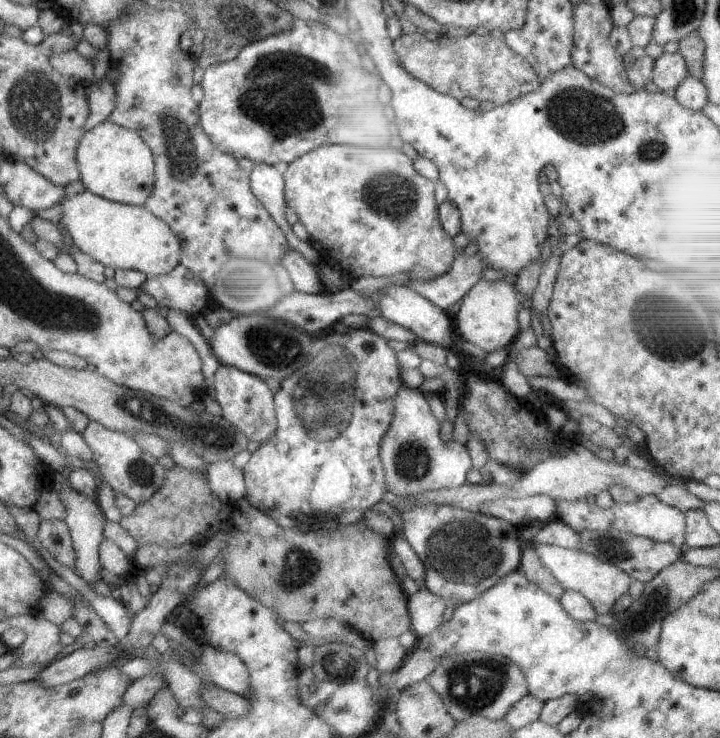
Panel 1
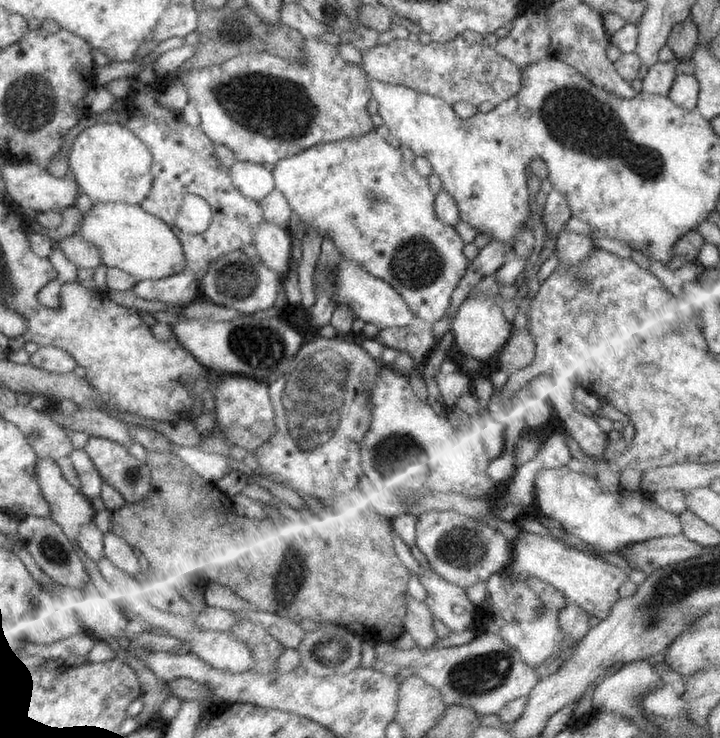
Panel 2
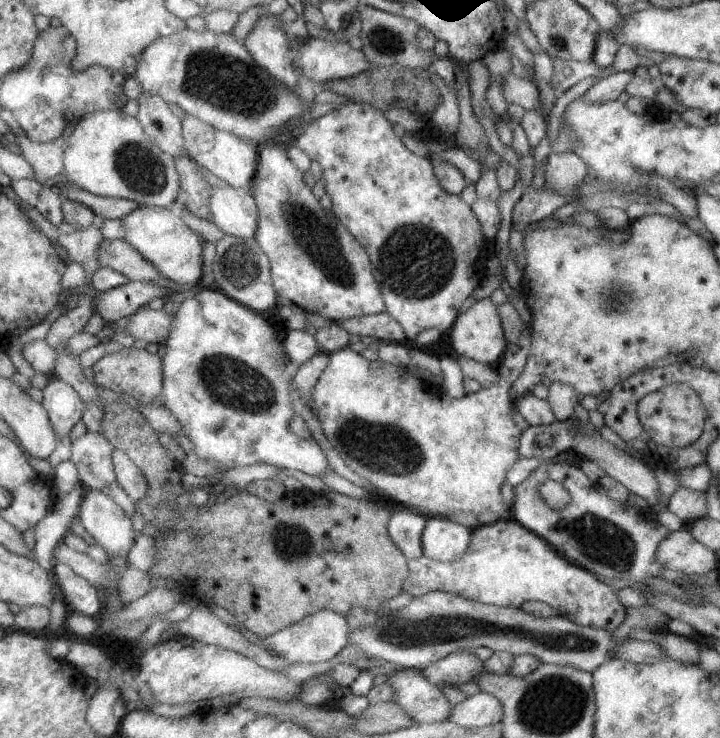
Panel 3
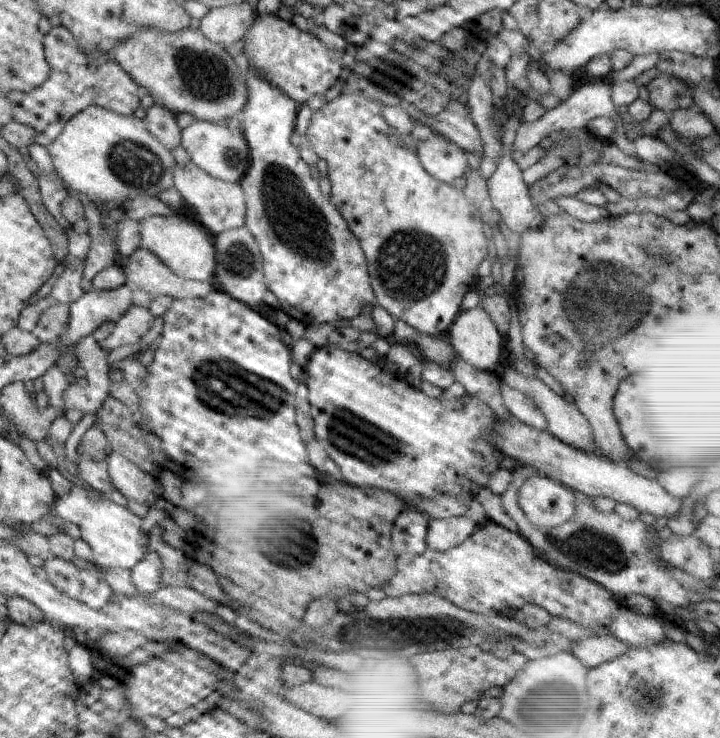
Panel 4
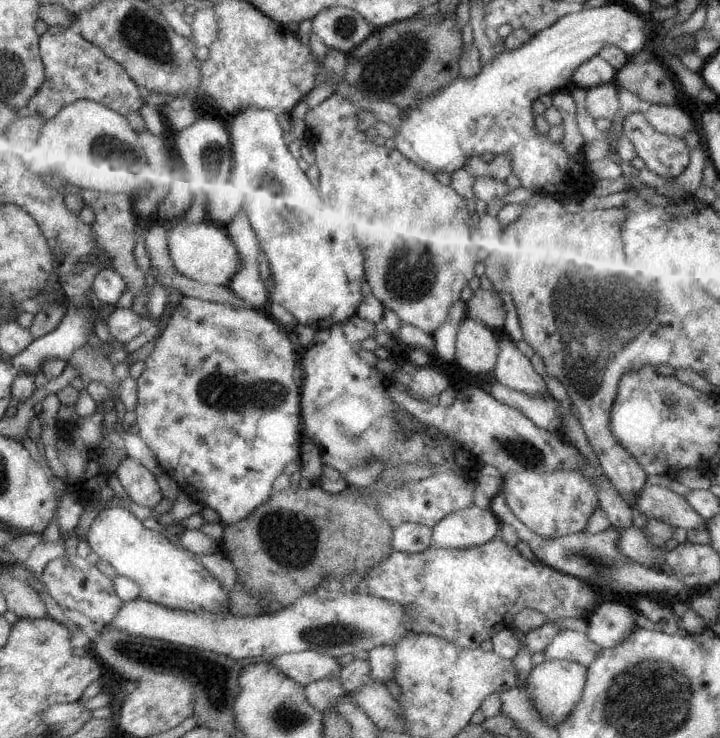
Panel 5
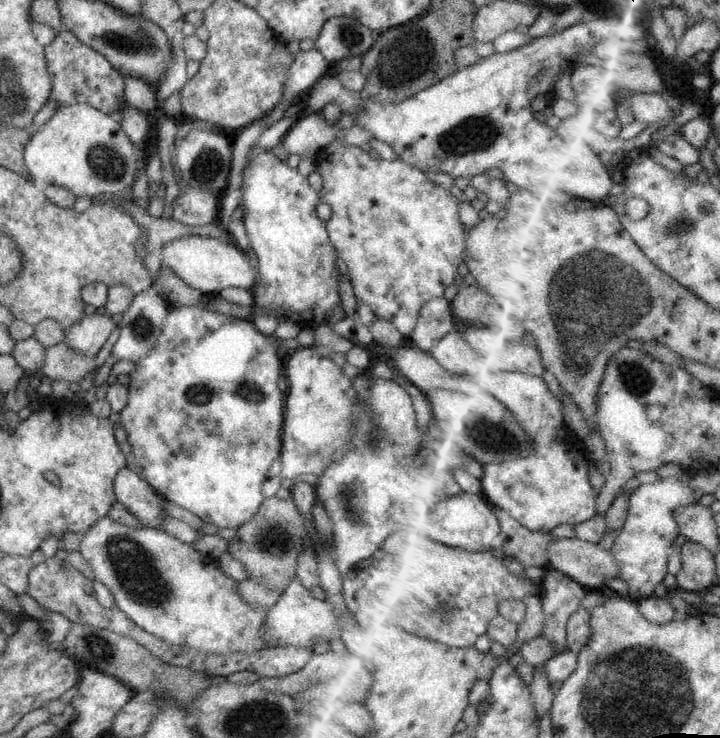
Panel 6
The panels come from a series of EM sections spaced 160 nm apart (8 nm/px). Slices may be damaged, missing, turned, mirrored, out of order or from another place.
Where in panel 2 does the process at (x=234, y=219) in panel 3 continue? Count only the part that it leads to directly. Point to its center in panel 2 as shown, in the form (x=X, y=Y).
(x=276, y=246)

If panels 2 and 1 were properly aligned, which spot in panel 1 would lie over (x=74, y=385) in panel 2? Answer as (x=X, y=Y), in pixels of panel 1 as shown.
(x=79, y=382)

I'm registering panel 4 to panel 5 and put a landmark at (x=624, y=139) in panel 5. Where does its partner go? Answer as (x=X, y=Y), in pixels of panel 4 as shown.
(x=630, y=140)

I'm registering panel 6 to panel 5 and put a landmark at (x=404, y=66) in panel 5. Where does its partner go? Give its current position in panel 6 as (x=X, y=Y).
(x=407, y=73)

